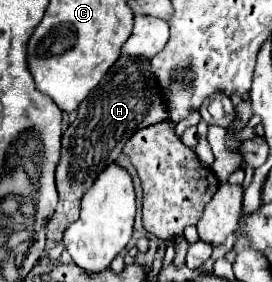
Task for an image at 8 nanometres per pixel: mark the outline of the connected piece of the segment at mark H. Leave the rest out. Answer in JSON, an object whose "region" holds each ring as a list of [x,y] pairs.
{"region":[[[120,55],[100,85],[80,103],[76,119],[62,135],[62,157],[56,167],[56,189],[60,203],[46,225],[46,235],[50,241],[62,241],[66,227],[80,217],[80,199],[88,189],[88,183],[92,183],[92,179],[108,163],[116,161],[126,139],[130,139],[138,129],[150,127],[152,123],[160,123],[164,119],[164,103],[160,99],[160,87],[156,79],[152,79],[150,61]]]}

